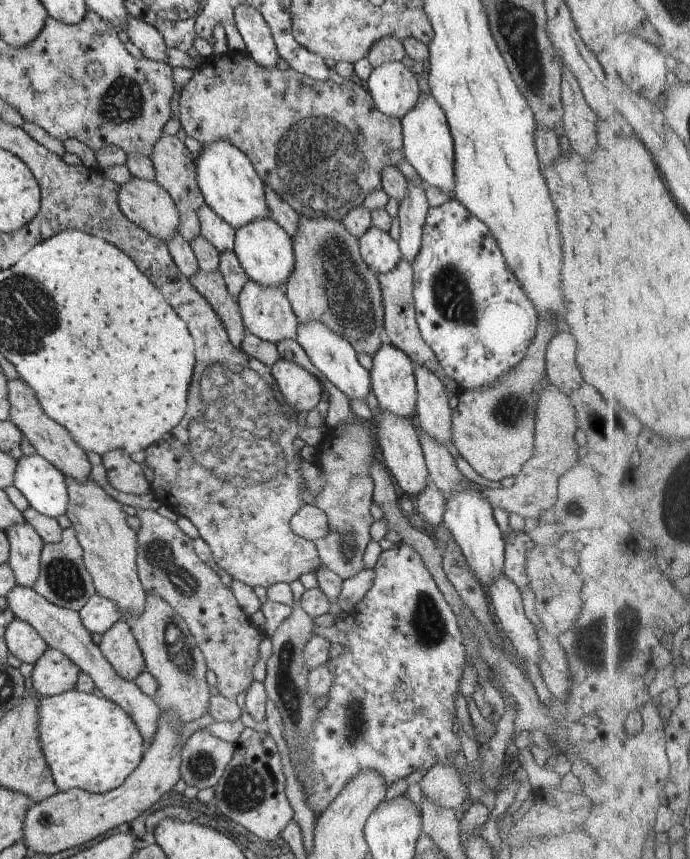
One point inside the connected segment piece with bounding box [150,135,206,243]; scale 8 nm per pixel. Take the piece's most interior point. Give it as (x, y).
(173, 162)

